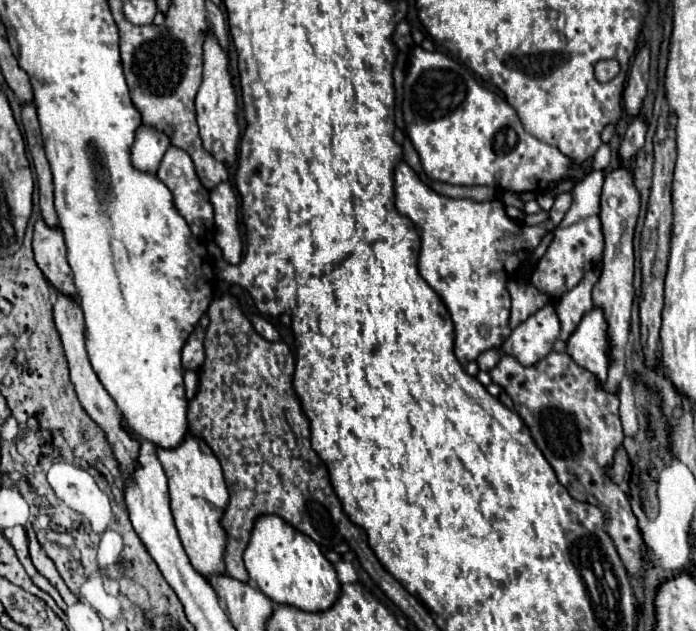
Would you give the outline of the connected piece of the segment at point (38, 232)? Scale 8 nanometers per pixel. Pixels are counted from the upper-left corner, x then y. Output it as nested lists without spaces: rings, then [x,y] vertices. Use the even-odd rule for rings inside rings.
[[[40,216],[34,226],[34,258],[46,280],[64,294],[76,298],[72,270],[66,260],[66,244],[60,228],[52,228]]]

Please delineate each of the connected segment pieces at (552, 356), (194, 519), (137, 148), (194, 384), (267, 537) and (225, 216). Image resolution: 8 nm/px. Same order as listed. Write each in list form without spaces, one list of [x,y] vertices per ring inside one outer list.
[[[552,350],[534,366],[522,366],[514,356],[504,354],[490,370],[494,384],[502,386],[512,398],[514,410],[528,426],[536,446],[552,464],[558,480],[572,498],[598,506],[606,518],[606,532],[612,538],[626,570],[640,576],[642,572],[642,534],[628,496],[606,476],[612,456],[624,440],[618,396],[608,394],[586,368],[580,368],[566,352]]]
[[[186,434],[180,446],[176,448],[156,448],[156,456],[160,458],[168,488],[170,488],[170,508],[174,514],[176,530],[180,534],[182,546],[192,562],[192,566],[204,574],[222,574],[224,572],[224,544],[226,532],[220,526],[220,518],[228,504],[228,488],[222,476],[222,466],[216,462],[216,456],[204,442],[196,442],[192,434]]]
[[[140,126],[136,142],[132,146],[132,164],[144,172],[156,172],[164,152],[170,146],[170,138],[150,126]]]
[[[188,370],[184,374],[184,386],[186,386],[186,398],[192,400],[196,396],[196,390],[198,390],[198,378],[196,378],[196,372]]]
[[[262,514],[256,518],[244,550],[244,566],[250,574],[250,582],[276,604],[290,604],[300,610],[318,612],[330,608],[340,592],[336,570],[316,542],[306,534],[300,534],[300,530],[276,514]]]
[[[228,182],[218,184],[210,192],[216,222],[216,244],[222,248],[224,260],[238,264],[243,254],[243,242],[239,232],[237,192]]]

